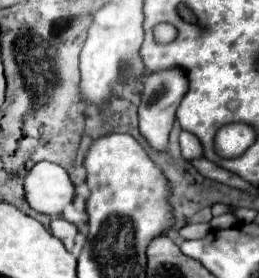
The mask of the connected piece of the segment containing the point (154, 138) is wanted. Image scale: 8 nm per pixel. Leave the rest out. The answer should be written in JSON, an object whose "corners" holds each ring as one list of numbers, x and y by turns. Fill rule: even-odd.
{"corners":[[164,70,158,72,156,76,152,74,146,82,144,82,144,94,140,98,140,108,138,108,138,116,140,116,140,132,146,138,146,142,158,150,158,152,166,152,168,150,168,134,172,130,174,124,174,114,176,108,180,104,180,100,186,94,186,74,180,70]]}

